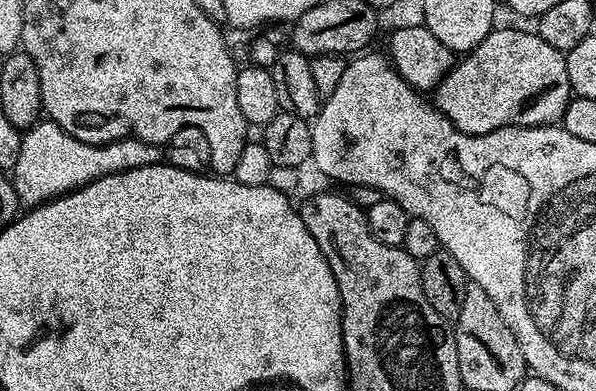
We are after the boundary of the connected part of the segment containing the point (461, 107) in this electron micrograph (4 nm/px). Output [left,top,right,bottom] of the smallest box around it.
[433,26,573,136]

